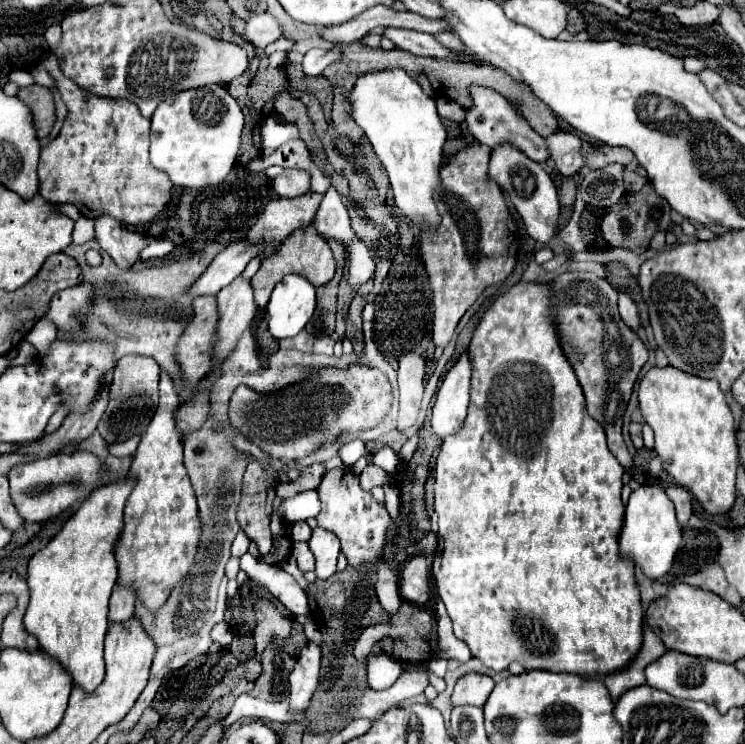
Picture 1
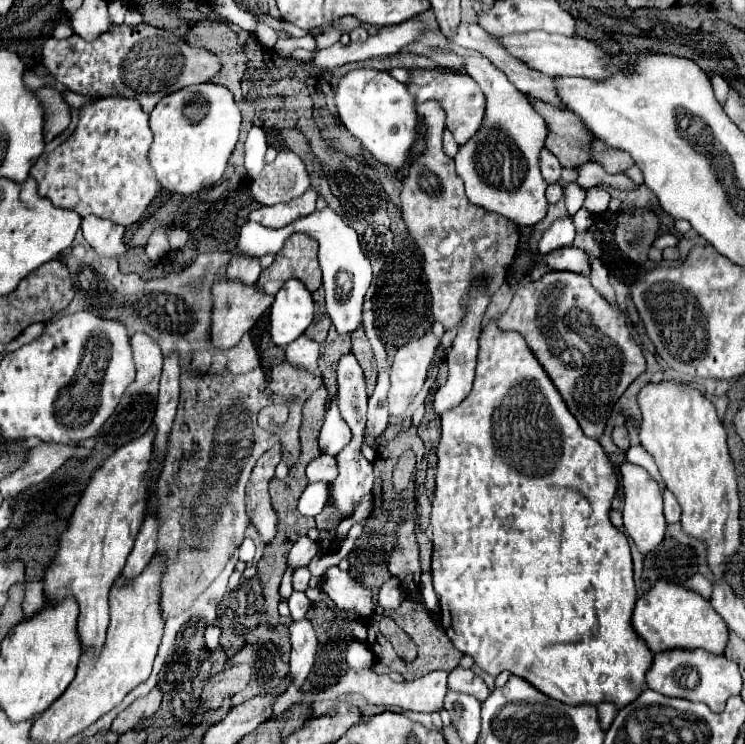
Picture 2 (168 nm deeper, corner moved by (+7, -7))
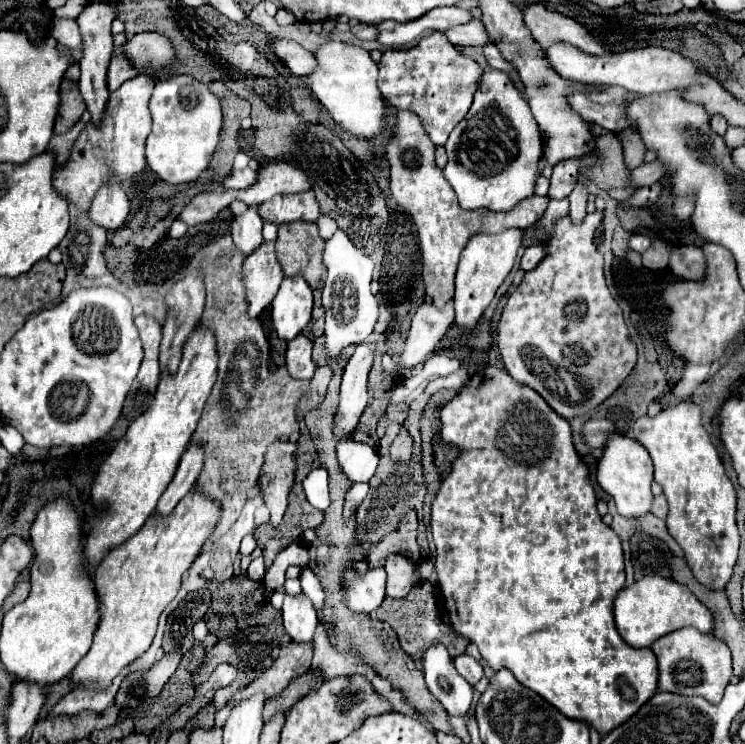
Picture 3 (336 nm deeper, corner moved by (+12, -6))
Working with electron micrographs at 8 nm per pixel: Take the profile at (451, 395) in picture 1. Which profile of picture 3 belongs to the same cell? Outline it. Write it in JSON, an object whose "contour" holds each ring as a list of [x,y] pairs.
{"contour":[[[512,228],[504,230],[500,234],[476,234],[468,244],[464,246],[464,254],[460,256],[458,272],[456,272],[456,296],[454,296],[454,306],[456,306],[456,324],[460,328],[472,330],[480,316],[484,314],[486,306],[494,298],[498,286],[504,282],[508,272],[514,266],[516,260],[516,250],[522,244],[522,230]]]}

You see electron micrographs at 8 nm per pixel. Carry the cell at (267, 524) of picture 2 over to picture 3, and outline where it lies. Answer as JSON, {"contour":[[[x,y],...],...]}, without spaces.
{"contour":[[[276,440],[268,446],[266,460],[262,466],[260,482],[264,490],[264,504],[270,510],[270,524],[280,524],[288,506],[288,494],[296,474],[296,442]]]}

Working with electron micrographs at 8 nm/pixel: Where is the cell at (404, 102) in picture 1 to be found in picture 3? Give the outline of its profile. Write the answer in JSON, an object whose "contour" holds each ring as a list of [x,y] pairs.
{"contour":[[[328,40],[314,50],[316,68],[308,74],[308,86],[314,96],[326,106],[332,118],[348,132],[370,140],[384,128],[384,100],[376,86],[378,66],[370,58],[368,50],[348,44]]]}

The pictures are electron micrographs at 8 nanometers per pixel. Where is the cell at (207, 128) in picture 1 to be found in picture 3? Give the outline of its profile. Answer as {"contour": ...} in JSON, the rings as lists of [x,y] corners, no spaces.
{"contour":[[[178,74],[170,78],[158,80],[150,98],[150,112],[152,112],[152,132],[146,138],[146,160],[154,174],[158,174],[168,184],[184,184],[196,180],[210,164],[212,154],[216,150],[222,126],[222,108],[218,98],[210,92],[210,88],[188,74]]]}

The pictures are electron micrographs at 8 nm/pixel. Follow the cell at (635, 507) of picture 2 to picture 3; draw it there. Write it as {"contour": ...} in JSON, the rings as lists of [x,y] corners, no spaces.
{"contour":[[[612,432],[612,436],[608,436],[608,444],[604,446],[604,452],[598,460],[596,480],[604,488],[604,492],[608,492],[614,498],[616,508],[622,516],[628,516],[634,520],[634,518],[650,512],[650,506],[654,500],[654,496],[650,492],[652,474],[654,474],[652,458],[644,446],[640,446],[634,438],[628,438],[618,432]]]}

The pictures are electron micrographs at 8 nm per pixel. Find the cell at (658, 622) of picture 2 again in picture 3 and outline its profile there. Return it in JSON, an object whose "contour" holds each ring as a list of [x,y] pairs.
{"contour":[[[642,576],[632,586],[620,590],[614,598],[614,620],[620,636],[634,648],[648,648],[660,636],[684,626],[692,626],[700,632],[712,630],[712,614],[708,608],[704,608],[686,586],[662,576]]]}

